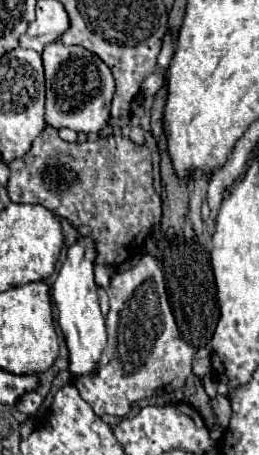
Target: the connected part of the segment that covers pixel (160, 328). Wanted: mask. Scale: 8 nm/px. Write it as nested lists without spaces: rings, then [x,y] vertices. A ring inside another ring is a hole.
[[[146,254],[134,268],[112,276],[108,298],[108,346],[98,360],[96,372],[76,376],[74,384],[80,396],[88,404],[92,404],[98,416],[110,414],[124,418],[132,410],[134,402],[150,398],[152,394],[156,394],[156,390],[176,380],[178,388],[182,388],[186,384],[186,378],[192,374],[198,350],[180,338],[178,326],[168,304],[164,274],[158,268],[154,256]]]

